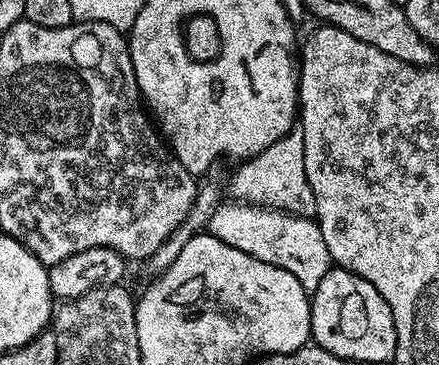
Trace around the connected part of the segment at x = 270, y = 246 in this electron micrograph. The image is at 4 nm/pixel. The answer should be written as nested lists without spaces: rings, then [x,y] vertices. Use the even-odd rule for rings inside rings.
[[[224,200],[210,216],[206,230],[218,240],[230,244],[230,248],[246,252],[246,256],[266,260],[266,264],[274,264],[278,268],[286,268],[286,272],[295,276],[298,284],[302,284],[302,288],[309,292],[322,284],[322,276],[326,276],[326,272],[334,266],[326,248],[326,240],[322,240],[322,232],[315,218],[294,216],[247,202]]]

